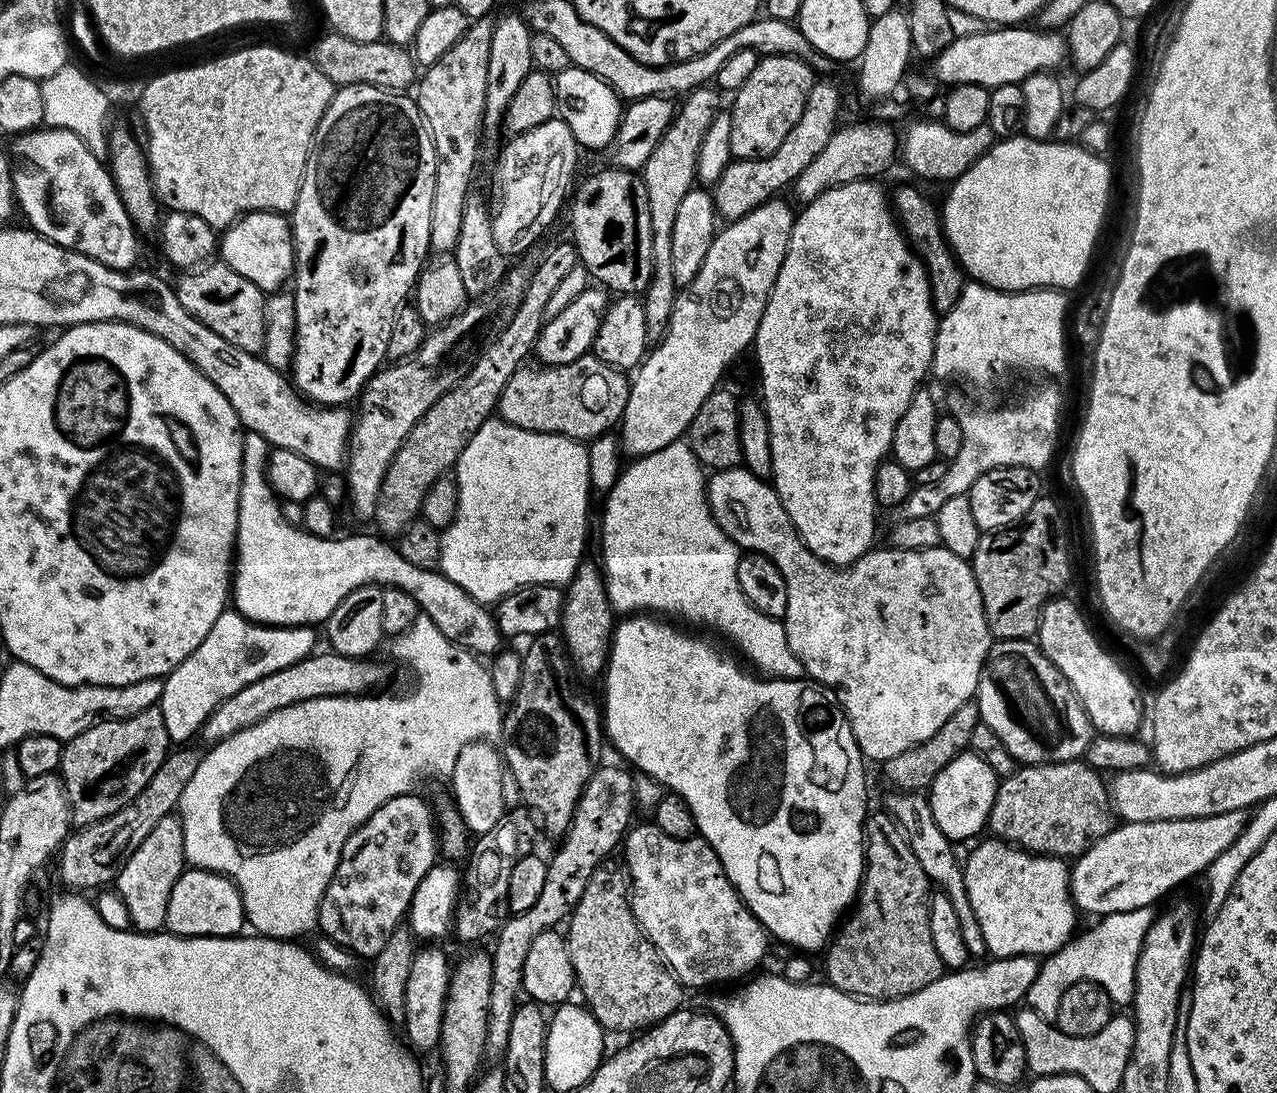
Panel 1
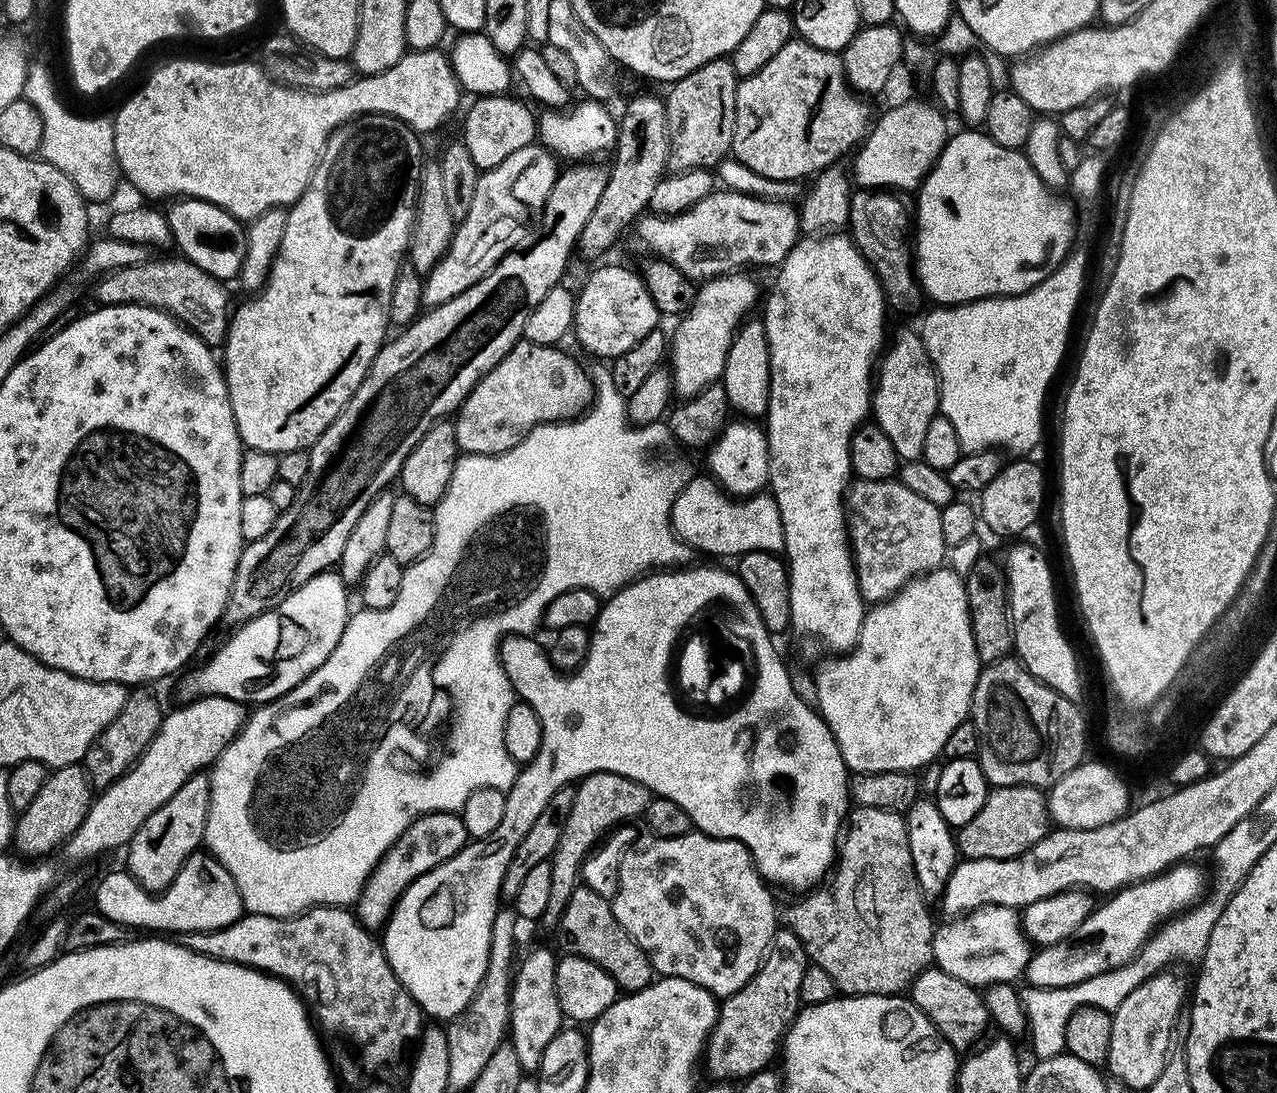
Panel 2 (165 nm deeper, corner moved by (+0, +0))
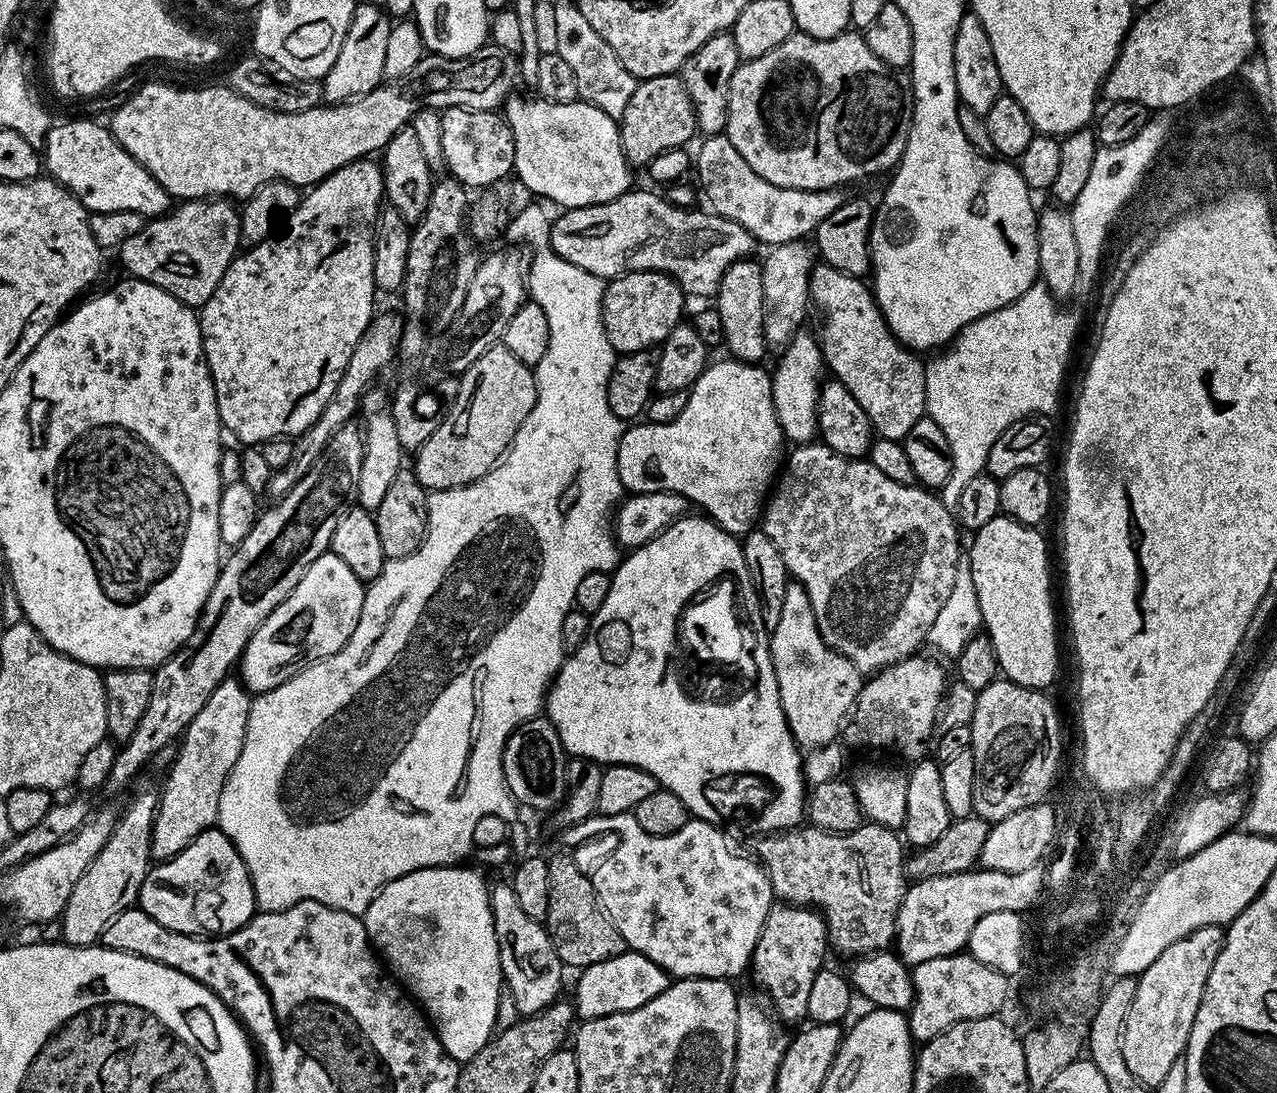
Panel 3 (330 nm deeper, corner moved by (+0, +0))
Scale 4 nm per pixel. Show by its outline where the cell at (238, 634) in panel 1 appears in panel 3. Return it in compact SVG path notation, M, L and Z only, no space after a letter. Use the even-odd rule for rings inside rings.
M330 550L319 556L310 566L310 570L302 574L302 582L298 582L298 586L294 586L289 596L273 610L270 618L266 618L266 622L258 626L258 630L244 647L244 654L238 661L238 676L249 693L259 694L274 690L309 664L342 650L350 634L354 634L354 626L358 626L365 591L365 581L359 580L354 570L350 570L350 566L342 562L342 558L338 558Z

